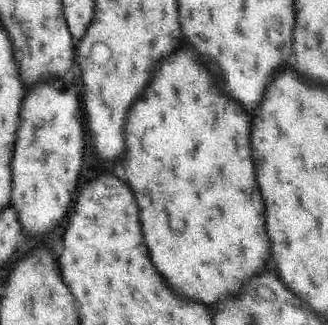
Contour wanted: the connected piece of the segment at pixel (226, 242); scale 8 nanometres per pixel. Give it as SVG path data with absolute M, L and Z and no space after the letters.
M182 45L176 51L176 55L160 61L152 83L148 85L148 89L144 89L144 97L140 101L136 101L136 105L132 105L132 109L128 111L126 149L124 149L122 165L126 169L128 183L130 183L134 195L138 199L138 205L140 205L140 223L142 223L146 245L150 249L150 257L152 257L156 269L160 271L160 275L174 289L174 293L190 297L194 301L202 301L208 307L214 307L218 303L218 297L222 297L226 293L230 293L230 295L238 293L242 289L244 281L254 277L256 273L260 273L260 269L266 265L266 261L270 257L270 241L268 241L266 219L264 219L266 207L264 207L264 199L262 199L258 183L256 183L254 163L252 163L250 119L252 117L244 109L240 109L240 105L236 105L236 101L232 101L230 97L224 97L224 93L220 91L216 79L212 77L208 67L200 61L200 55L196 53L196 49L192 49L190 45Z

